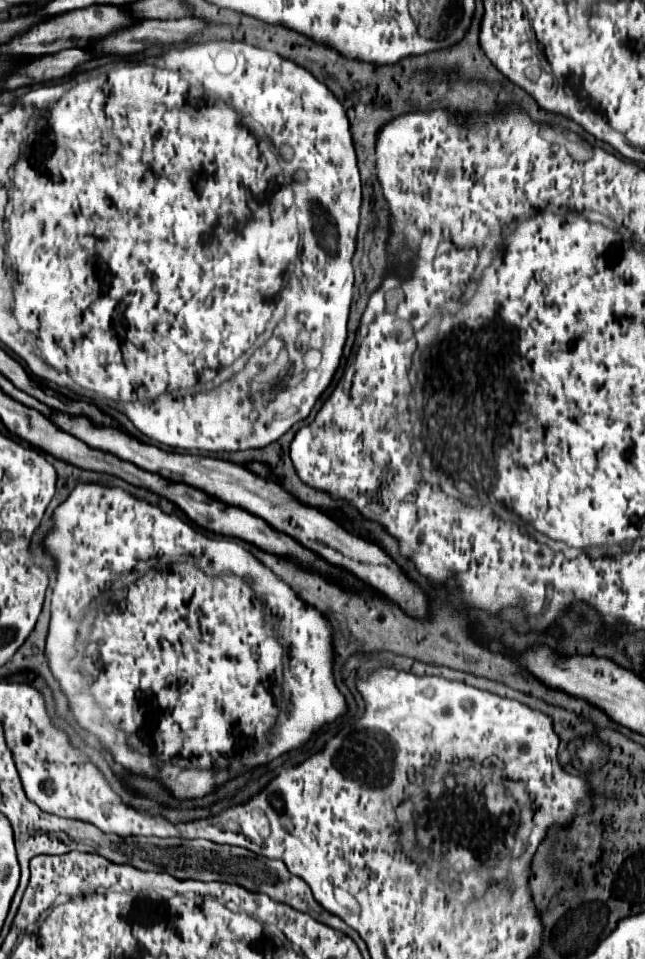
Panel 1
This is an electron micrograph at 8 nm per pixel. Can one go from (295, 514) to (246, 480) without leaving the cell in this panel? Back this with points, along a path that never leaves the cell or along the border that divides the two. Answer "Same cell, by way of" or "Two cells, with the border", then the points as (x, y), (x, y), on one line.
Same cell, by way of (271, 495)

